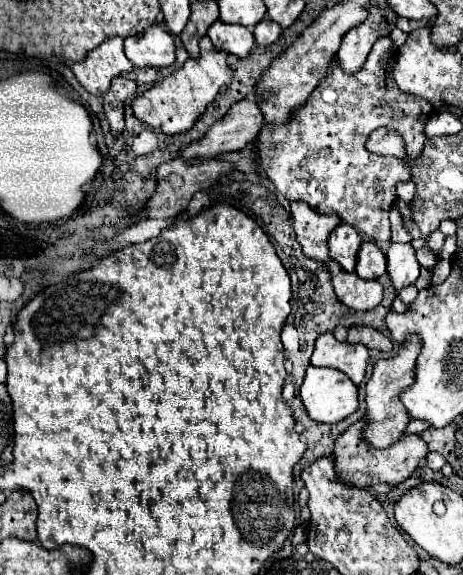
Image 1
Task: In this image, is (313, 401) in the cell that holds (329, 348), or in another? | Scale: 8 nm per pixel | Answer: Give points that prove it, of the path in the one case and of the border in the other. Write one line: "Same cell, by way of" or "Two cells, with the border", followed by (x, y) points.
Two cells, with the border (311, 365), (339, 370), (346, 374), (358, 387)

